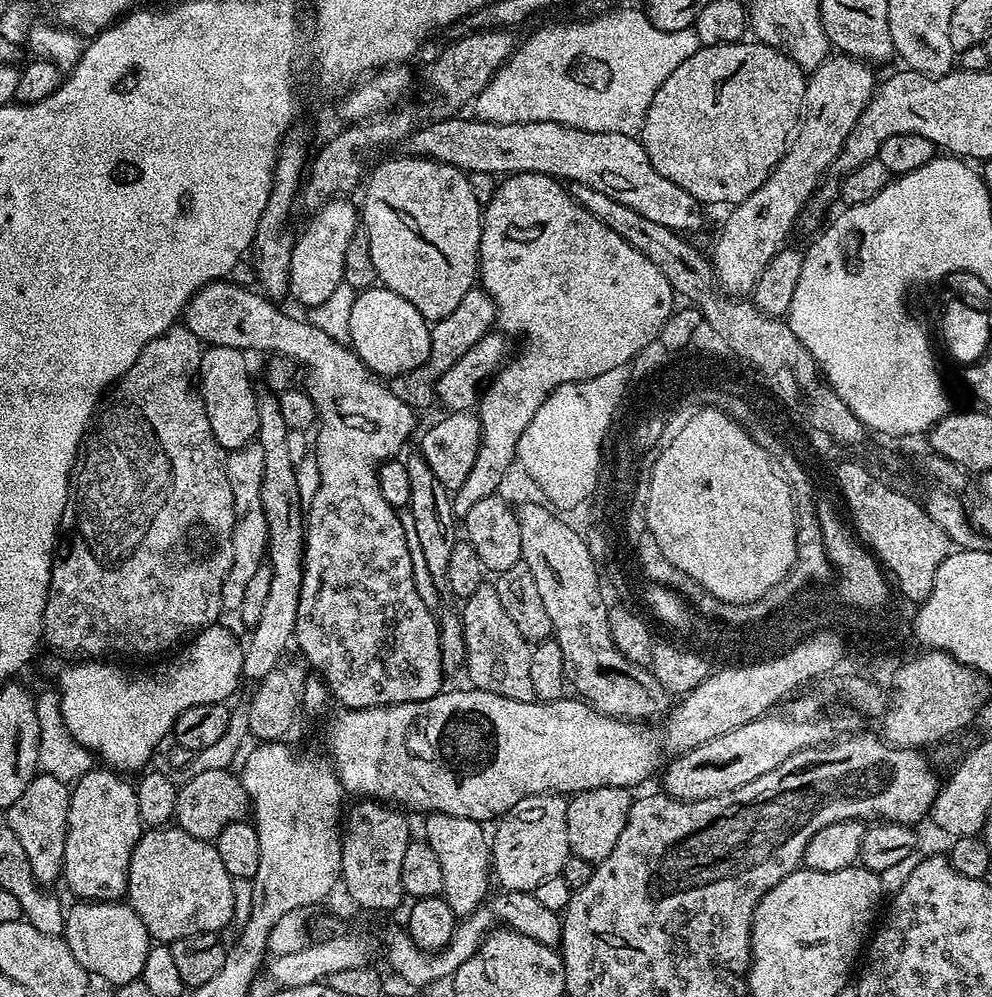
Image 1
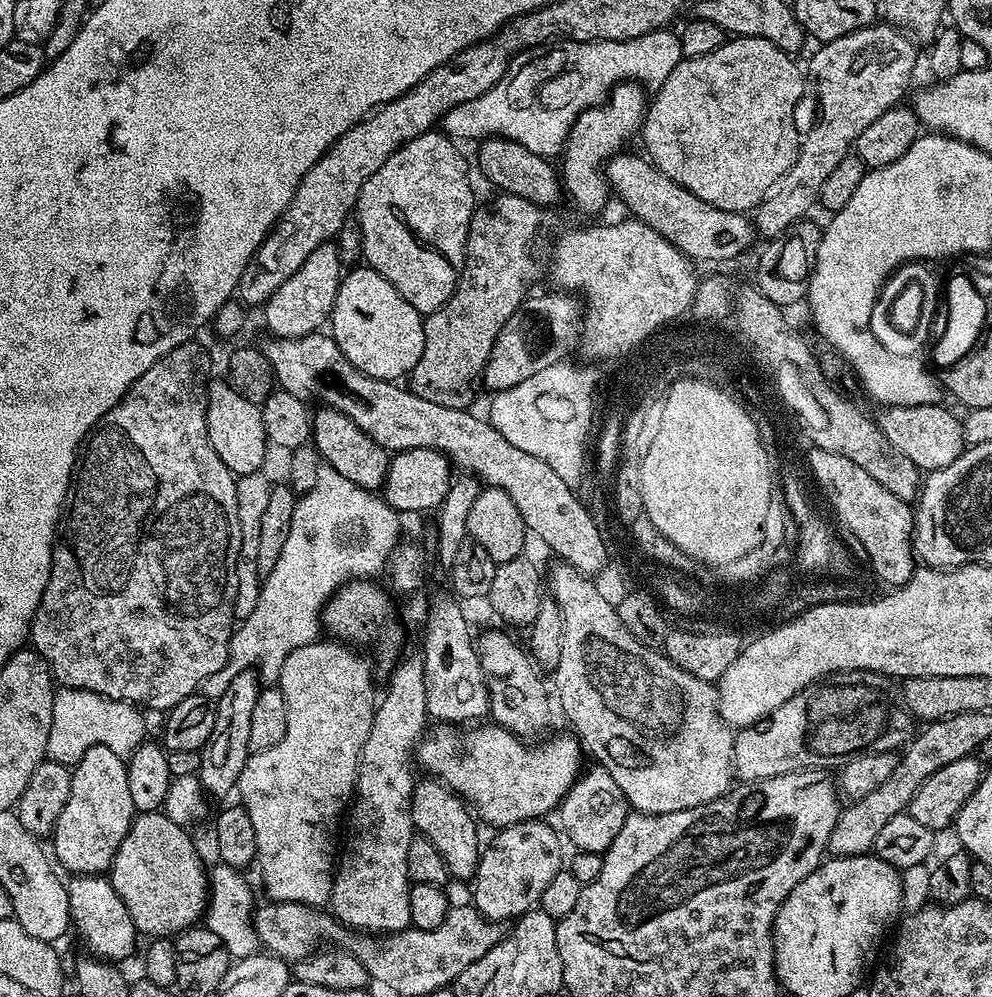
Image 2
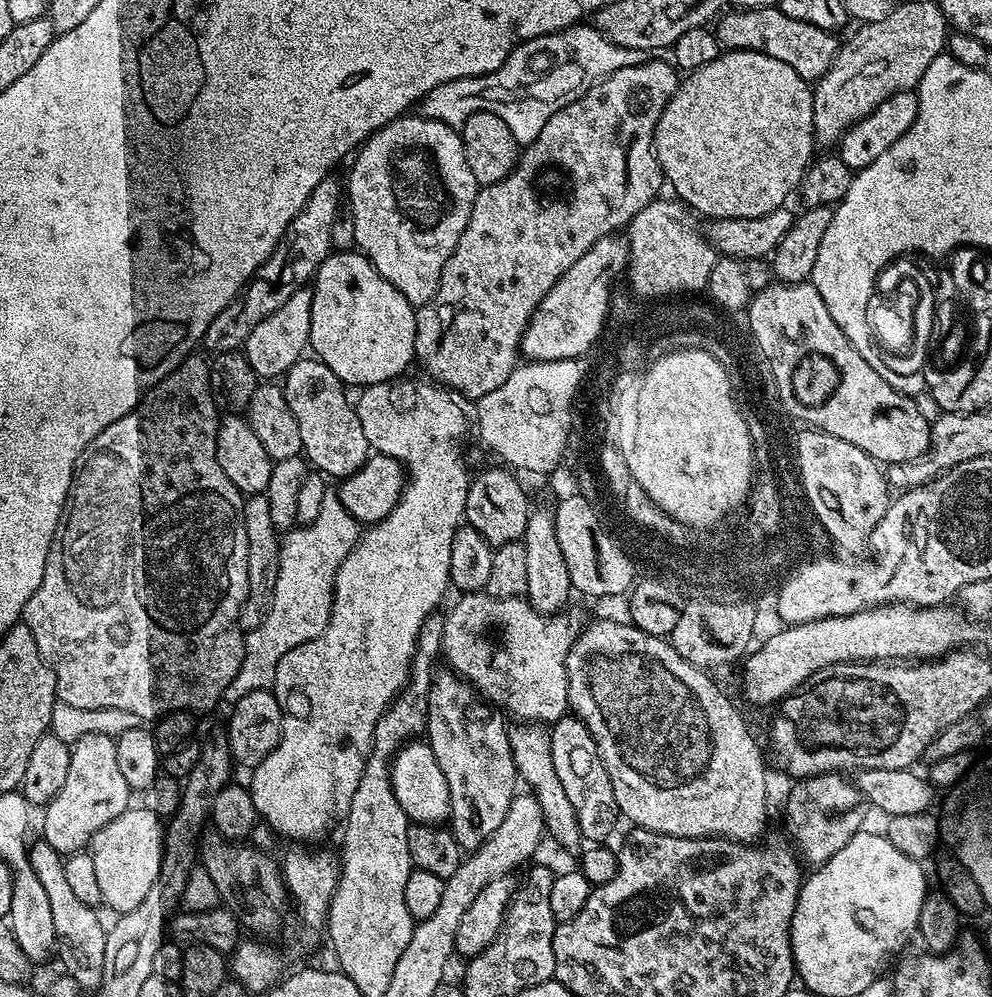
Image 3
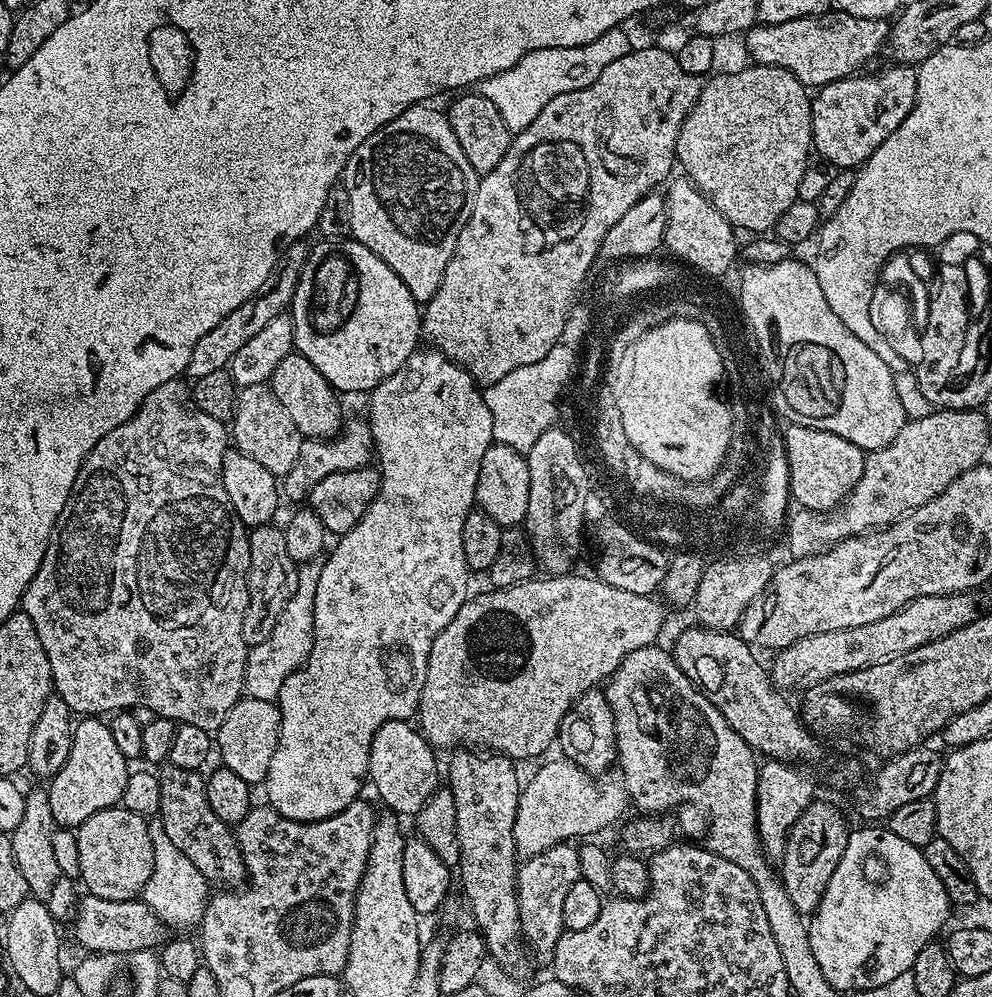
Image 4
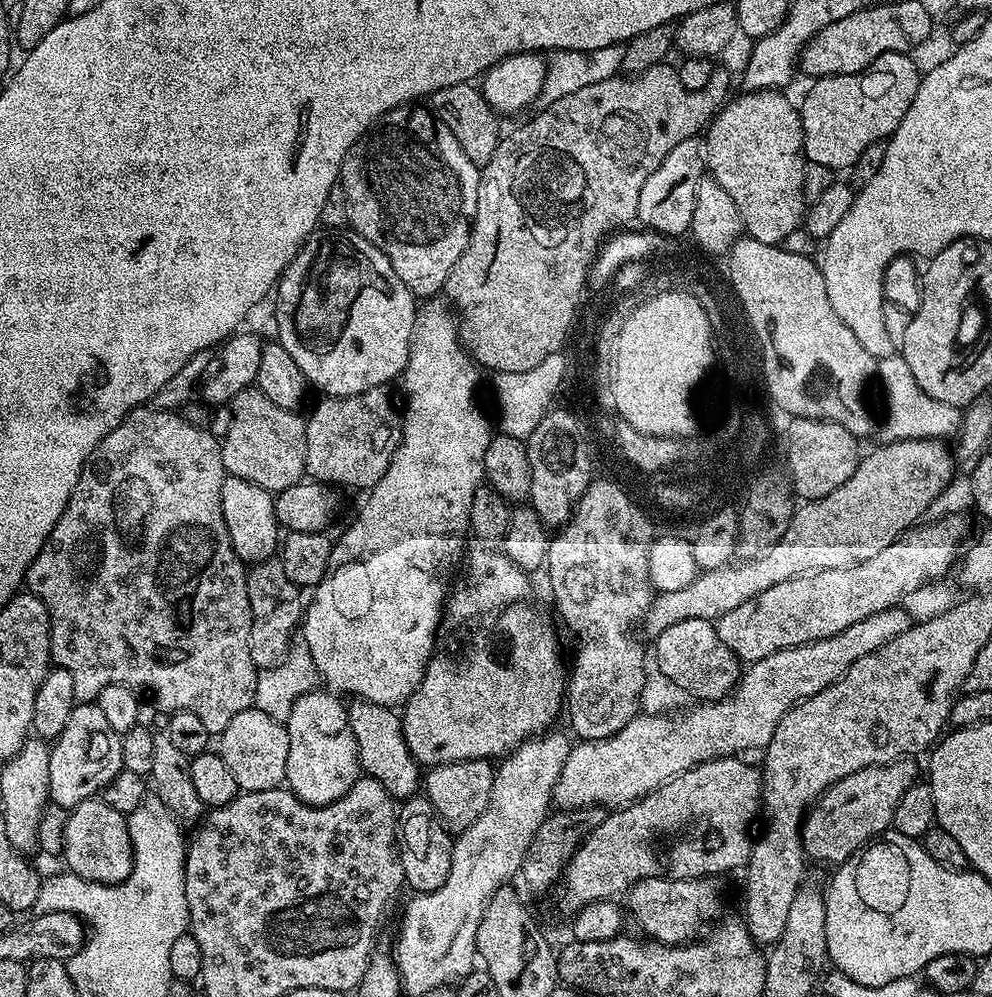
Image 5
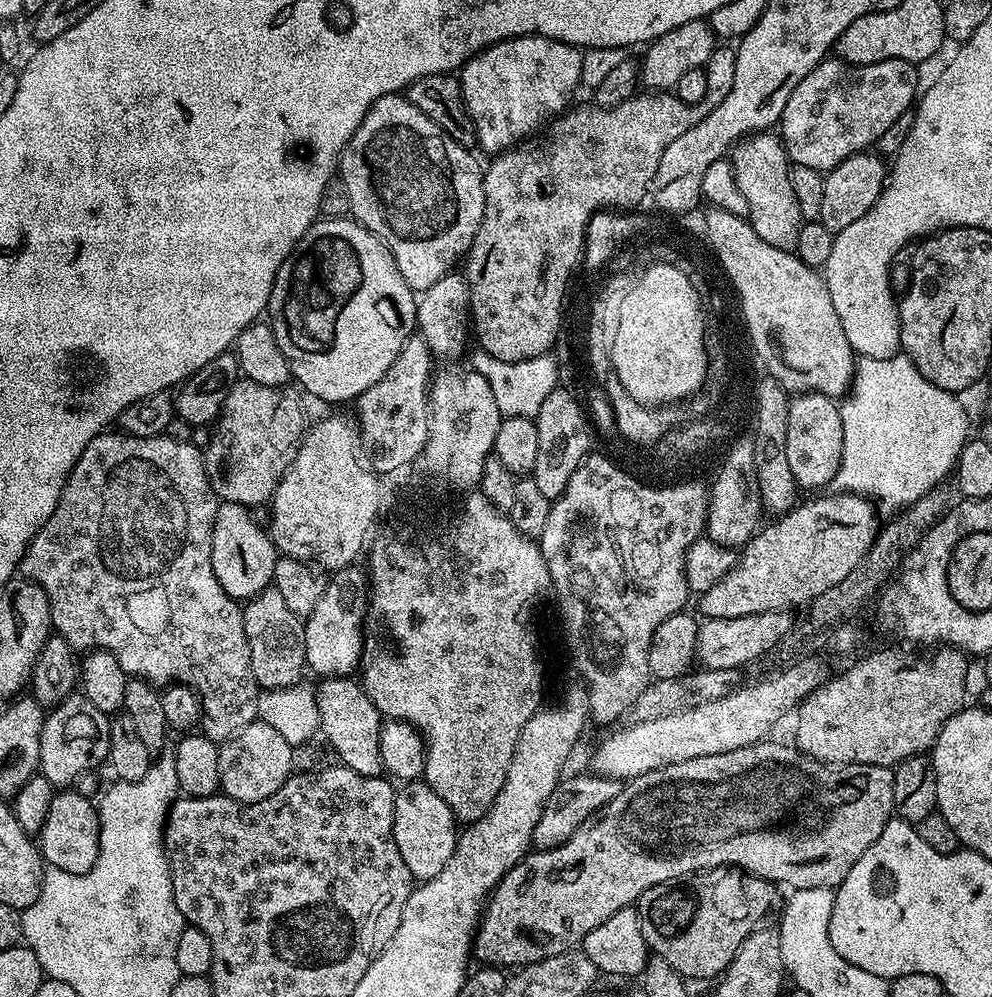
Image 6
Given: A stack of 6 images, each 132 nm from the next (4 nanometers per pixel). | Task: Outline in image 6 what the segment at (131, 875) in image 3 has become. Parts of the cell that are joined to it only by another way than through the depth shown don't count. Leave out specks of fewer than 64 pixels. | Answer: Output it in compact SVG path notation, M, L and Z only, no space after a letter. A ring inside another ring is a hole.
M75 790L57 791L50 802L46 822L42 822L38 847L45 865L66 870L66 874L86 874L100 853L100 813L97 805Z

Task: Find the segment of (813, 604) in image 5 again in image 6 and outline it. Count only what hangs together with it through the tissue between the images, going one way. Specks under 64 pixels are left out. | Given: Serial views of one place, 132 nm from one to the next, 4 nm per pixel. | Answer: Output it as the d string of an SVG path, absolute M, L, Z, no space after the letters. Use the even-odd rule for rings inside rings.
M787 611L746 614L742 618L705 619L696 630L696 660L705 669L730 670L743 669L744 664L764 656L775 649L780 641L792 631L794 620Z

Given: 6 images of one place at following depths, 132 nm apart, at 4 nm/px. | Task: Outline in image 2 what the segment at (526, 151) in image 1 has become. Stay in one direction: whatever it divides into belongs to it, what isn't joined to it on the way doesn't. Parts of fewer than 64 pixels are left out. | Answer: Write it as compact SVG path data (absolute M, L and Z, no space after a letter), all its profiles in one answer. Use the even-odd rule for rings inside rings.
M625 150L619 156L613 156L606 165L606 175L609 189L629 208L631 215L640 220L646 226L650 226L666 242L670 242L676 249L688 257L693 262L699 260L732 260L735 256L740 256L752 244L752 239L757 239L758 233L753 221L745 213L731 212L730 210L718 210L718 206L710 206L710 202L702 202L690 190L678 186L666 174L662 174L656 169L656 165L643 155L631 156L631 151Z

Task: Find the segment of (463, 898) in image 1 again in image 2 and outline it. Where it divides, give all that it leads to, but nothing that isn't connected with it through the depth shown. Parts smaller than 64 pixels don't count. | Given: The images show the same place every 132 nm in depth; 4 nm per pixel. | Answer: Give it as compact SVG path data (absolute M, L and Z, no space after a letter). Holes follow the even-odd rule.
M435 778L423 779L417 779L412 789L412 827L419 835L430 838L434 846L438 846L438 854L442 854L448 875L453 881L471 881L476 875L482 851L480 836L476 833L477 817L470 811L469 805L442 781Z

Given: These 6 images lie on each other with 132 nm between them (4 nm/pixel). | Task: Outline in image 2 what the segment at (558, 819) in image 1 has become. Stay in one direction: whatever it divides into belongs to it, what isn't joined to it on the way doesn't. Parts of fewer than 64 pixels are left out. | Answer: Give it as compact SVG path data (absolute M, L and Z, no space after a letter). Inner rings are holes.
M543 819L523 820L520 824L512 824L509 828L499 829L495 833L496 841L492 848L485 847L480 853L480 861L476 867L476 875L470 881L472 887L471 903L488 920L497 922L509 922L515 916L520 916L523 912L535 909L542 898L542 890L546 890L546 885L550 883L550 878L554 874L562 871L562 860L560 864L560 840L557 829L544 824Z

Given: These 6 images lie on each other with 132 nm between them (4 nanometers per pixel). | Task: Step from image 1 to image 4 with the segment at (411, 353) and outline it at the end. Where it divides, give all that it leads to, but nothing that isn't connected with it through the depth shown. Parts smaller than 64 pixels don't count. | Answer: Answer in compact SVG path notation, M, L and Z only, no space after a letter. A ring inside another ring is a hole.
M327 238L319 241L321 244L312 244L304 269L300 271L300 281L292 295L290 305L290 315L292 325L294 326L294 338L292 339L295 351L301 352L306 358L310 358L310 362L314 362L314 366L318 370L318 374L322 374L322 378L326 378L326 382L336 389L337 393L344 392L364 392L371 393L373 388L382 383L386 378L390 378L390 374L394 374L400 368L404 367L406 358L410 358L410 354L416 351L422 340L422 308L421 305L410 294L410 290L406 290L406 282L402 282L402 278L398 278L398 274L394 274L394 270L390 270L390 266L386 266L386 262L382 262L382 258L378 258L378 254L374 254L366 246L362 246L351 238L343 240L329 240Z

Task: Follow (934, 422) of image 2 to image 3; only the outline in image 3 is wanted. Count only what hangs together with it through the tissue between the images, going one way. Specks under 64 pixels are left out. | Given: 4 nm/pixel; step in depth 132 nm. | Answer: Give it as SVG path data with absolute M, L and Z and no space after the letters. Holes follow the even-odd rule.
M773 282L767 288L763 289L761 297L766 301L755 300L747 309L752 314L752 322L753 327L756 328L756 335L759 336L764 348L767 349L767 353L770 354L772 364L775 365L779 390L783 393L784 402L788 405L788 408L793 410L793 412L799 413L800 416L807 416L807 420L815 420L817 424L821 424L822 430L826 434L834 434L834 438L842 438L846 442L854 442L854 446L858 446L858 450L866 450L866 454L870 454L877 462L884 466L909 464L912 460L919 460L928 451L928 446L932 443L932 429L929 420L922 416L922 410L918 410L915 399L905 396L903 392L894 390L894 386L890 386L880 377L880 373L874 365L866 362L866 358L862 358L862 354L858 354L858 350L854 350L850 338L846 338L846 334L842 334L838 322L834 322L834 318L830 318L830 310L826 310L826 302L822 302L822 294L818 294L818 290L811 282L803 284Z

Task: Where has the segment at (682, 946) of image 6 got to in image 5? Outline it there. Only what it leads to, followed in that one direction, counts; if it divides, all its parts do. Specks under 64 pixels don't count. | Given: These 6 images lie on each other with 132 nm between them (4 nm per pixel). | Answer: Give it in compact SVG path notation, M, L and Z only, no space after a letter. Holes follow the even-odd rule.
M644 876L626 893L627 911L630 916L632 911L637 926L648 935L645 937L657 944L683 946L705 931L704 924L711 925L717 919L716 882L712 878L667 880L661 876Z

